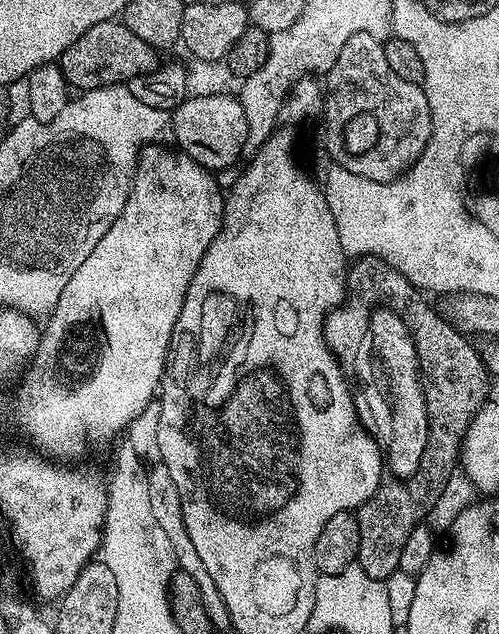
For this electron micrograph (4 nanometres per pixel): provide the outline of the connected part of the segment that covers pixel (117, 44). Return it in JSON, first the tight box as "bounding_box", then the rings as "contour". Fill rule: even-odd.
{"bounding_box":[57,20,161,91],"contour":[[[121,20],[98,22],[85,32],[85,36],[77,36],[69,48],[57,59],[57,64],[65,76],[68,87],[76,91],[96,90],[102,86],[117,86],[130,83],[139,74],[153,72],[161,64],[160,51],[156,47],[145,44],[137,32],[133,32]]]}

